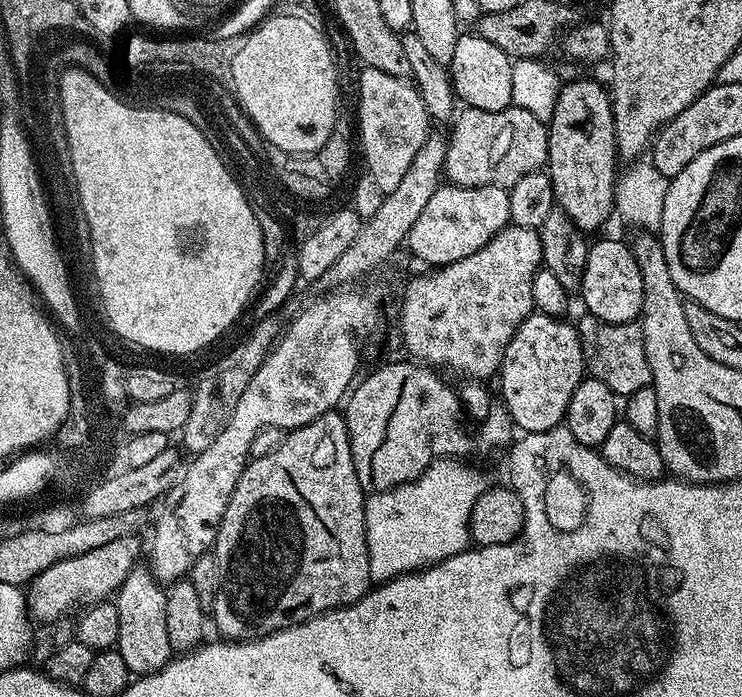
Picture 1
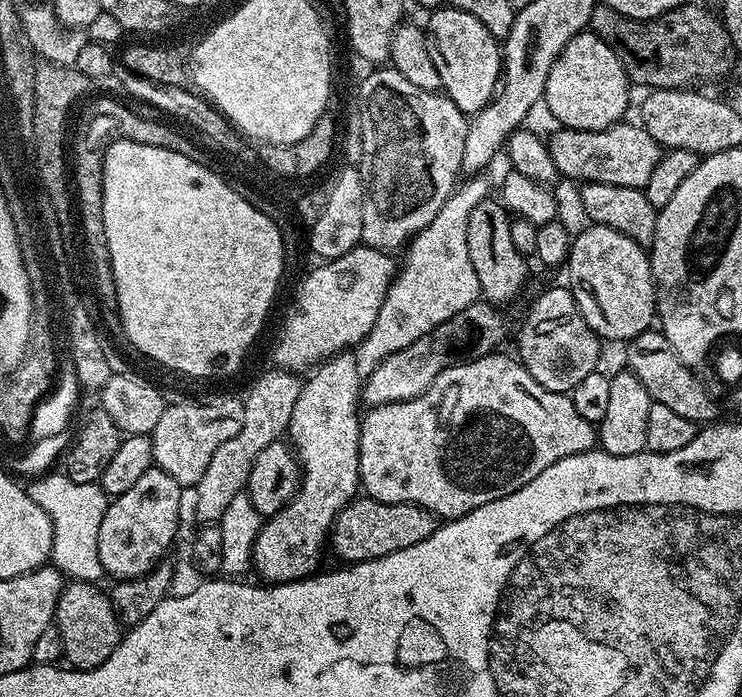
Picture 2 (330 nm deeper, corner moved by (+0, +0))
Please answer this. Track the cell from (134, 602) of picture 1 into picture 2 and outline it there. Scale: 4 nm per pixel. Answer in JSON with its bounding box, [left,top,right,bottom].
[98,466,182,580]

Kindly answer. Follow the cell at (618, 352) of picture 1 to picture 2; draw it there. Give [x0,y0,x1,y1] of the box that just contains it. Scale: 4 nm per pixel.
[627,330,717,422]

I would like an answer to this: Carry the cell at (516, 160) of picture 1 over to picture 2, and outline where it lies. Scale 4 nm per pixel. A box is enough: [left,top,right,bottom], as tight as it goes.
[547,122,662,188]

